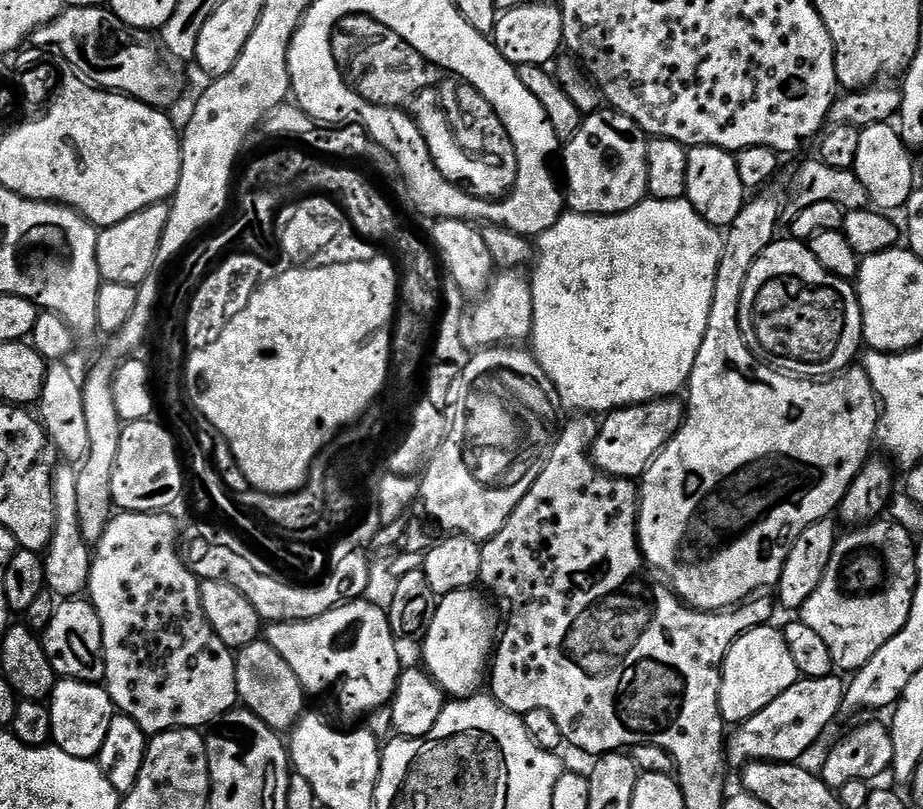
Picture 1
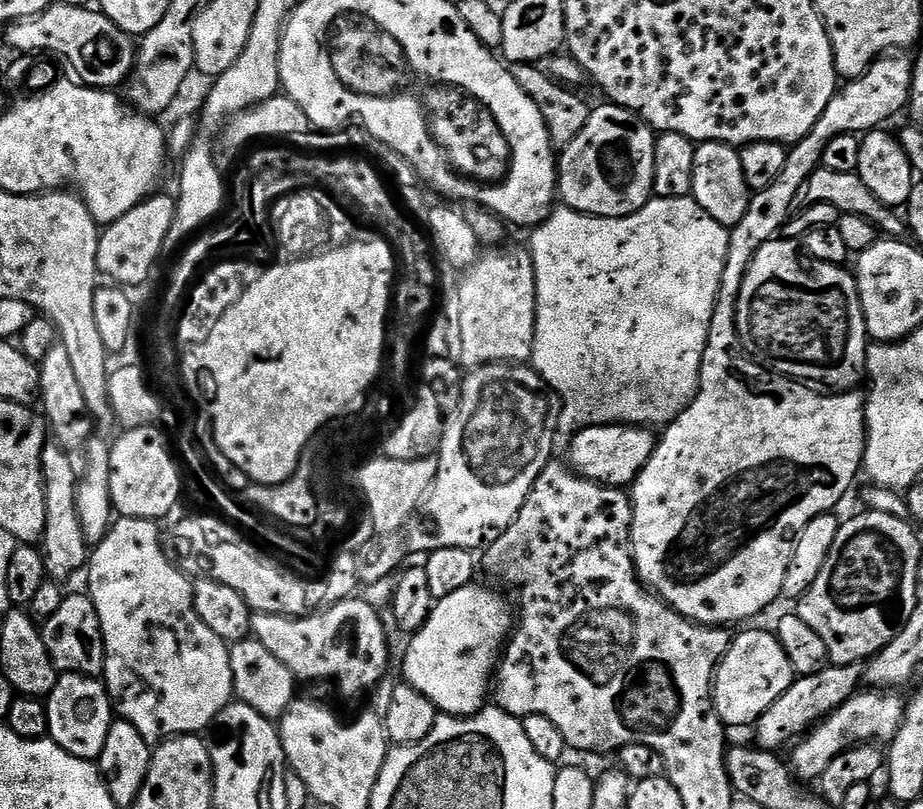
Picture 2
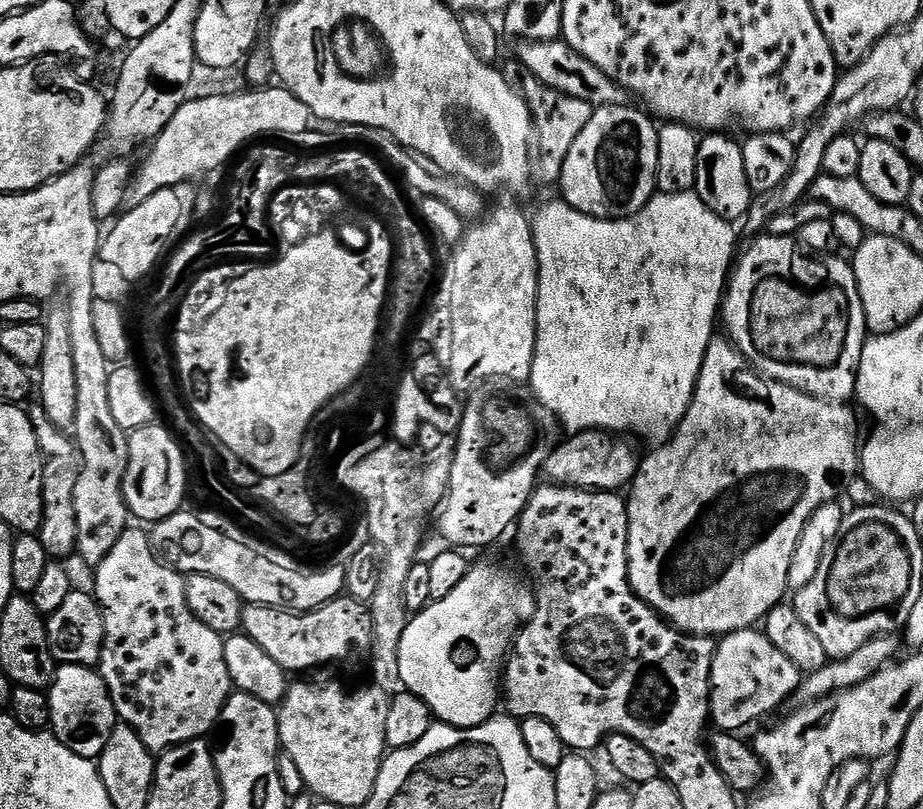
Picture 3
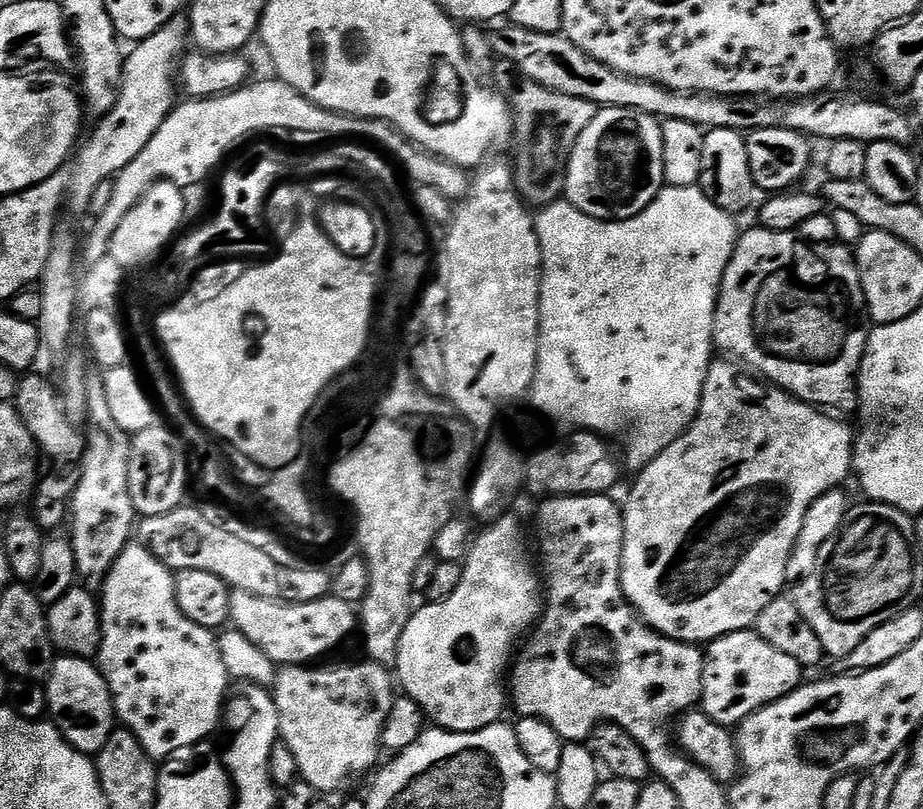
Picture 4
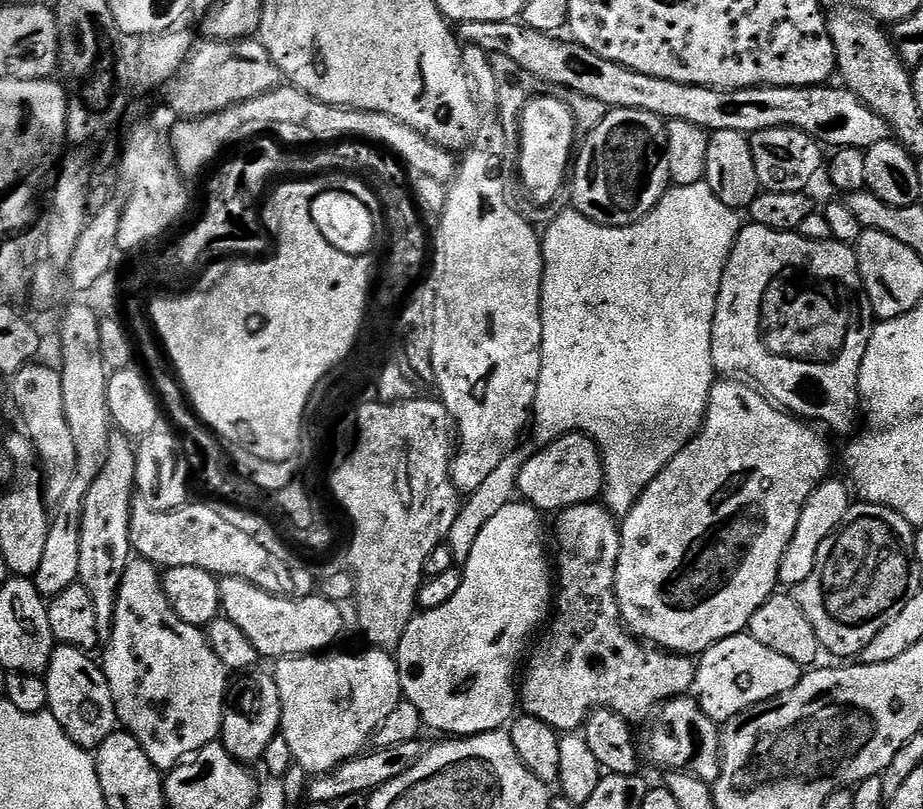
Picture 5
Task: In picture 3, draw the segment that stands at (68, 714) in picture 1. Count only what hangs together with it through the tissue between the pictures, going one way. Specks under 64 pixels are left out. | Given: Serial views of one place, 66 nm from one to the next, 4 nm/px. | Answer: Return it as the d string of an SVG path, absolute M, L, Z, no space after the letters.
M73 664L57 667L56 679L48 692L48 701L52 715L52 735L57 736L67 748L74 750L74 754L93 762L99 761L118 723L116 707L99 671Z

